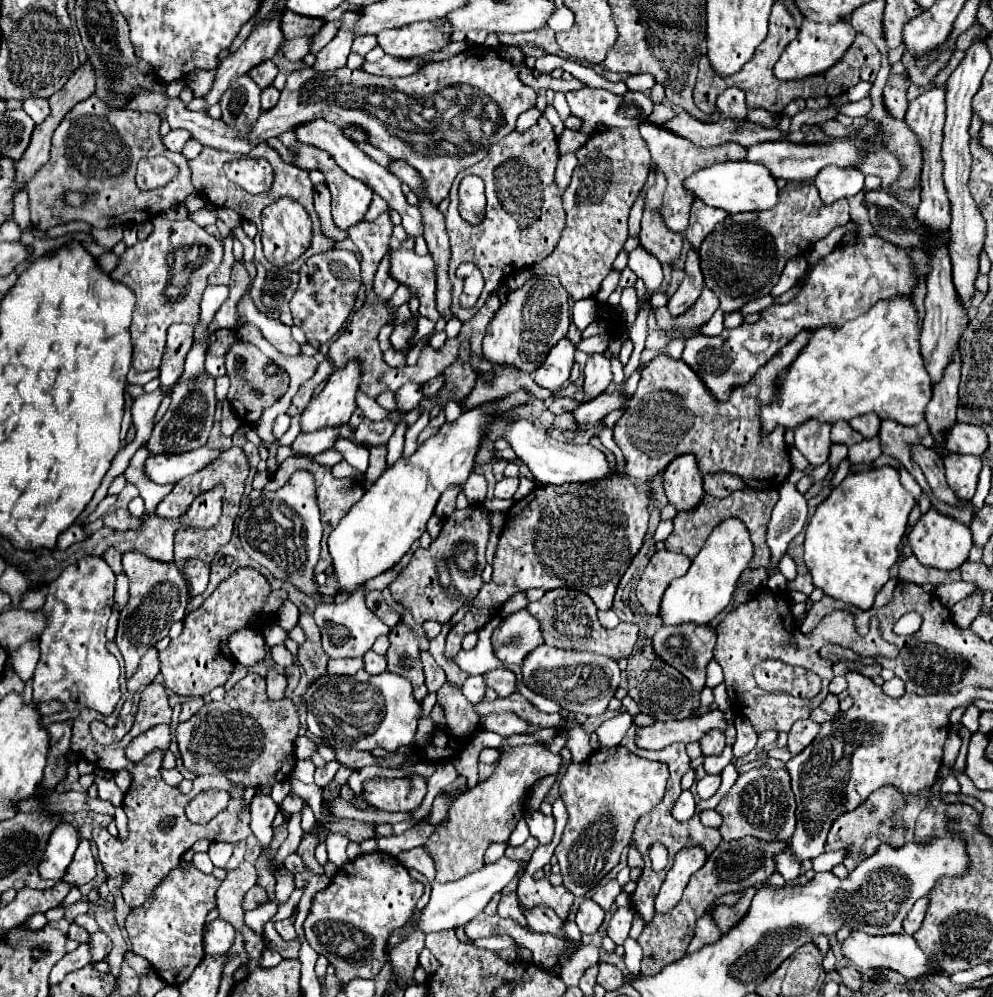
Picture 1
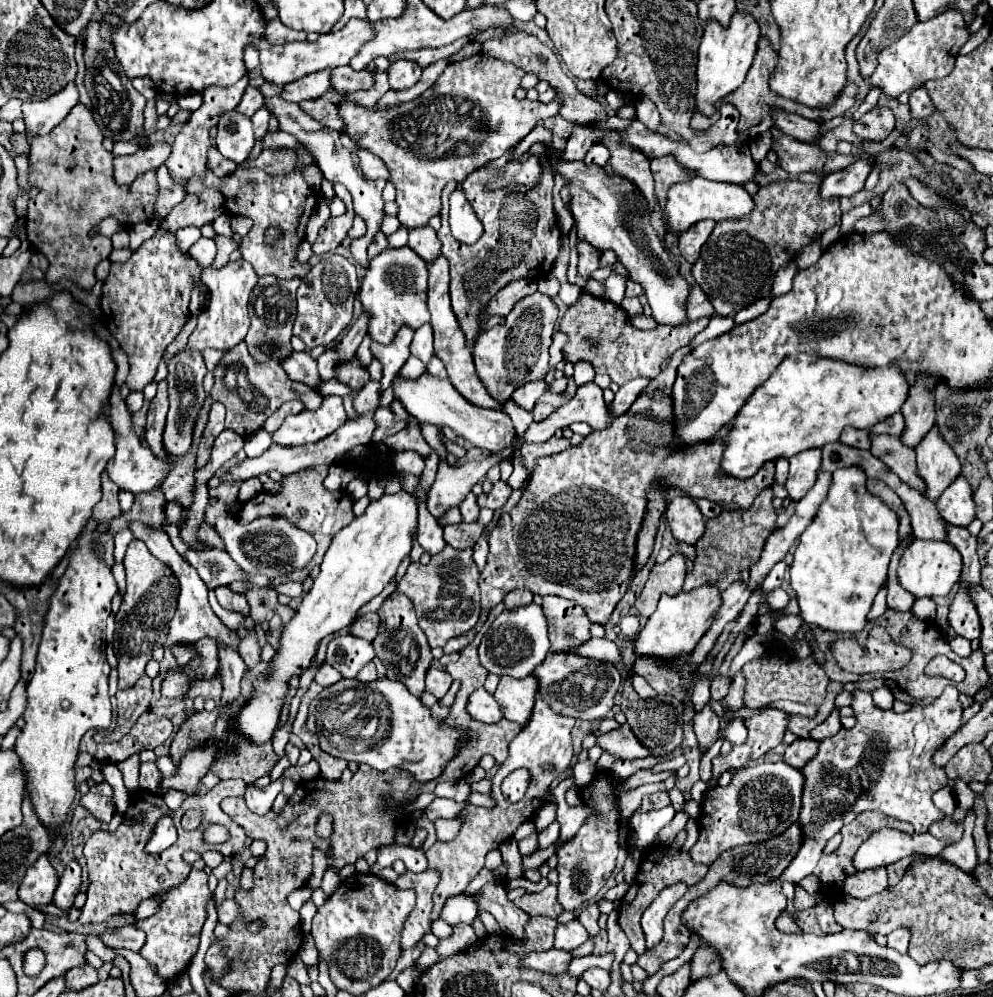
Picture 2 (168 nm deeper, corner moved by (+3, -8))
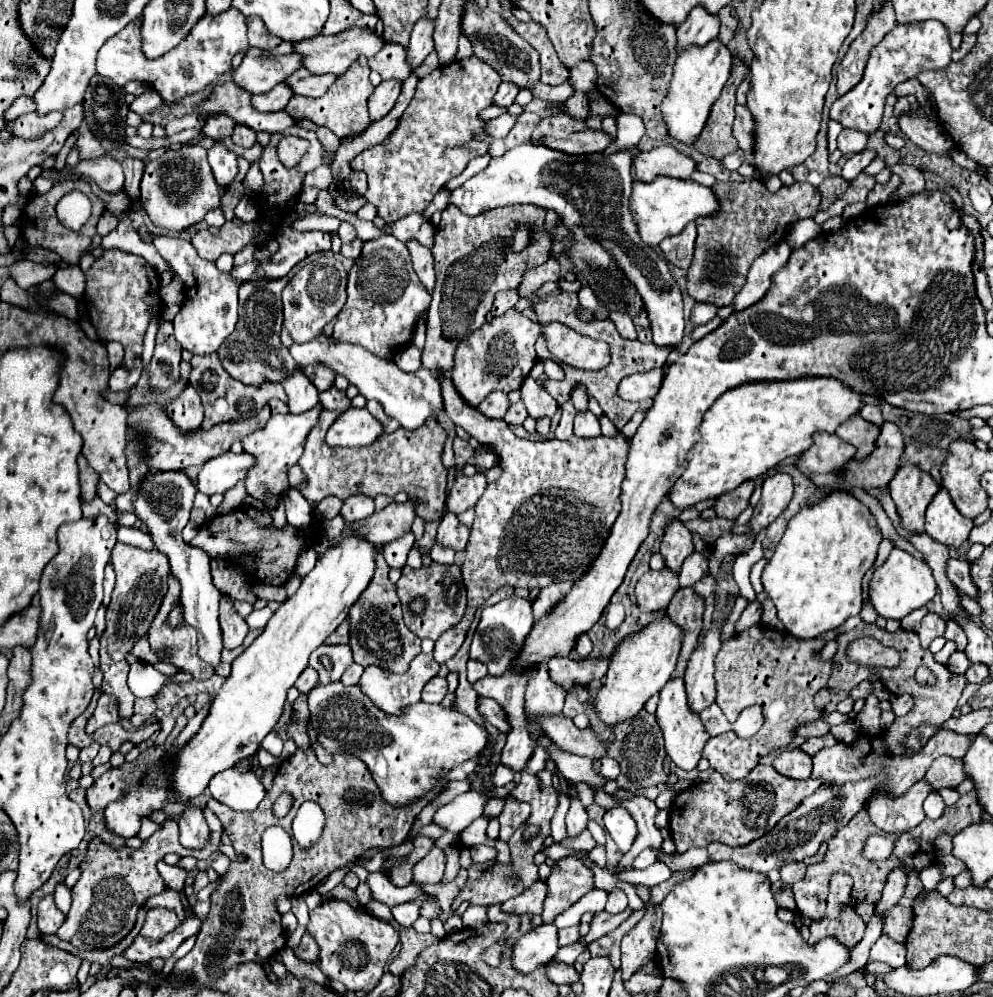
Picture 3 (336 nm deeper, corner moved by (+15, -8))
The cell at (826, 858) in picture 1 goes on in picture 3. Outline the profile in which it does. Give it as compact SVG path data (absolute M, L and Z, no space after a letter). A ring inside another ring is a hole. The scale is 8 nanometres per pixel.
M868 835L866 843L864 843L864 853L862 857L864 859L872 859L872 861L884 861L892 855L892 849L894 849L894 841L888 839L886 835Z

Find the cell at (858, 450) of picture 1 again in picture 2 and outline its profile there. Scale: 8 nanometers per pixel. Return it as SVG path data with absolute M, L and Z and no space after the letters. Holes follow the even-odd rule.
M858 467L837 469L826 499L820 503L816 517L800 535L790 565L790 585L800 605L800 617L808 625L818 625L826 631L858 633L866 625L866 615L880 587L888 579L888 563L898 545L898 515L888 509L878 497L868 493L864 471Z

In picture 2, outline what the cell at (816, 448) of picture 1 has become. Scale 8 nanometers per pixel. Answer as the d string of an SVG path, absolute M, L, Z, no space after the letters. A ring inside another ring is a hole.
M808 449L790 459L790 475L784 483L790 501L800 501L816 483L820 469L820 449Z

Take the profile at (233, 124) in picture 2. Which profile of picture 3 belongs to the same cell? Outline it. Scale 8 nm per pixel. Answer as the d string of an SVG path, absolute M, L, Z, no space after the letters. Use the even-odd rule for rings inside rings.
M216 139L214 145L208 149L208 163L220 187L228 187L238 173L236 155L226 147L224 139Z

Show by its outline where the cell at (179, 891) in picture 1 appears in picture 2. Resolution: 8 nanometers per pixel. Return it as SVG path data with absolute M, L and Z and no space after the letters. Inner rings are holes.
M192 869L180 887L174 887L172 891L162 895L164 903L160 905L156 915L136 923L136 927L148 935L140 955L144 959L148 959L152 965L156 965L158 975L164 981L174 981L174 977L190 965L190 961L198 949L200 929L206 919L206 903L208 903L208 899L212 899L206 879L208 879L208 875L204 871Z

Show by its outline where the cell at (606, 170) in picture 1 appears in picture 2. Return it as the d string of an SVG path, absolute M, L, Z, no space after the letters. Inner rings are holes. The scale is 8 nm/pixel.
M576 243L576 249L578 249L578 259L580 259L578 273L584 279L588 279L588 275L592 271L600 269L600 253L594 247L590 247L588 243Z

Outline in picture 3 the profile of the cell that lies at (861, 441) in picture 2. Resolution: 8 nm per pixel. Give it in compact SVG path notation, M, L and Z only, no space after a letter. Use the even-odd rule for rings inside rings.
M816 433L814 435L814 445L800 455L798 469L804 475L810 473L828 473L836 471L838 467L844 467L856 453L856 447L850 443L844 443L838 435L830 433Z

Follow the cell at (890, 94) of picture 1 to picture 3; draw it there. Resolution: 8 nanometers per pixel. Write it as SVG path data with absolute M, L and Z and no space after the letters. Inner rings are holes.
M844 129L840 135L838 135L838 149L842 153L860 153L866 149L866 143L868 143L868 133L864 131L858 131L858 129Z

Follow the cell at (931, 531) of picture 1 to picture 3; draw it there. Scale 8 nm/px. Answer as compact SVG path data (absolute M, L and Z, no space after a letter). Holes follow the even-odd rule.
M894 549L886 563L874 571L870 581L870 599L880 615L886 619L902 619L910 611L924 607L936 595L936 581L930 565L924 559L916 559L904 549Z

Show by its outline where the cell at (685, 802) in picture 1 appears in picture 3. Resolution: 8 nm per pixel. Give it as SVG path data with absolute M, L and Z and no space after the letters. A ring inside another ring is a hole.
M614 807L614 809L606 811L604 827L610 833L610 837L616 841L620 853L626 855L638 835L638 827L636 827L636 821L632 819L632 815L628 815L628 811L624 811L624 807Z

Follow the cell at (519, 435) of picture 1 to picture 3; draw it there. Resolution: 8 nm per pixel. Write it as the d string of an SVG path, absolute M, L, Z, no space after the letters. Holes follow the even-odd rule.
M318 335L310 343L302 345L292 345L290 355L300 367L306 367L310 363L324 363L332 367L336 373L344 375L350 383L354 383L360 393L366 399L376 399L382 403L384 413L392 419L396 419L404 429L416 429L422 427L428 417L432 415L442 415L444 413L444 401L440 395L440 383L436 381L436 375L428 369L418 369L414 373L402 371L396 363L380 359L372 355L370 351L364 351L360 345L352 343L332 343L328 337Z

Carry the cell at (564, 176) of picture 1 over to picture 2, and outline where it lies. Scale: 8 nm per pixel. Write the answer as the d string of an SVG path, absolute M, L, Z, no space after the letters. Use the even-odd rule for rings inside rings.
M617 115L608 117L608 119L602 119L600 123L590 123L590 125L574 125L572 133L570 133L570 139L566 143L566 149L564 149L564 159L566 161L576 161L576 159L584 159L588 149L596 143L600 143L600 139L604 137L606 131L610 129L622 130L629 127L636 119L622 119Z

